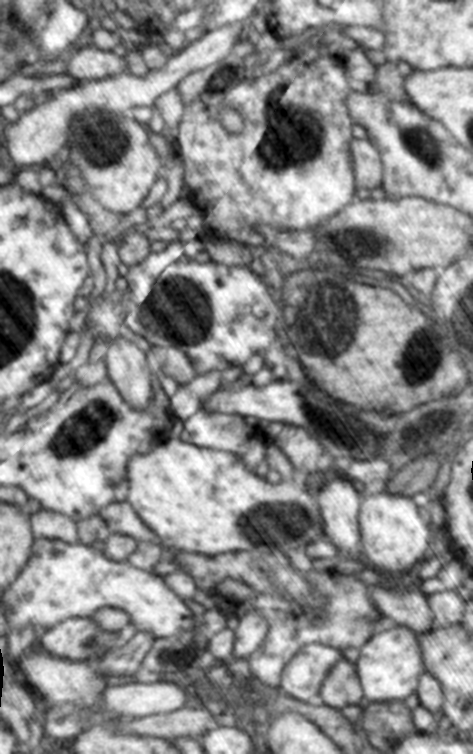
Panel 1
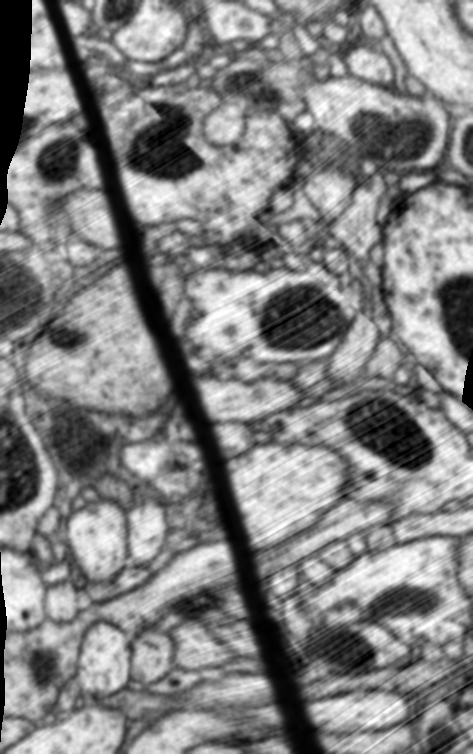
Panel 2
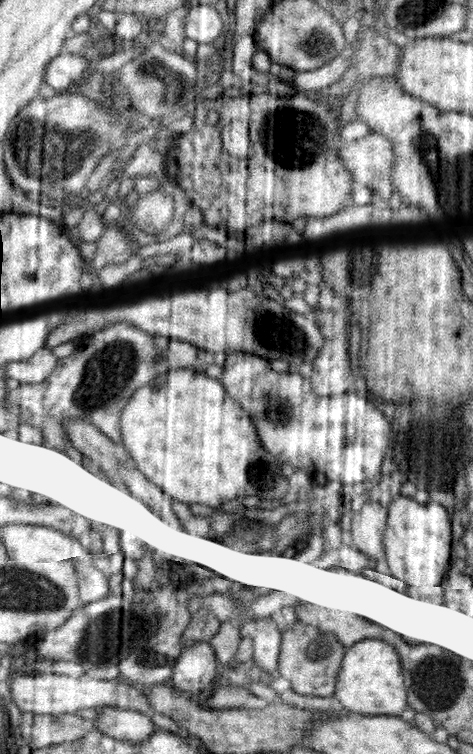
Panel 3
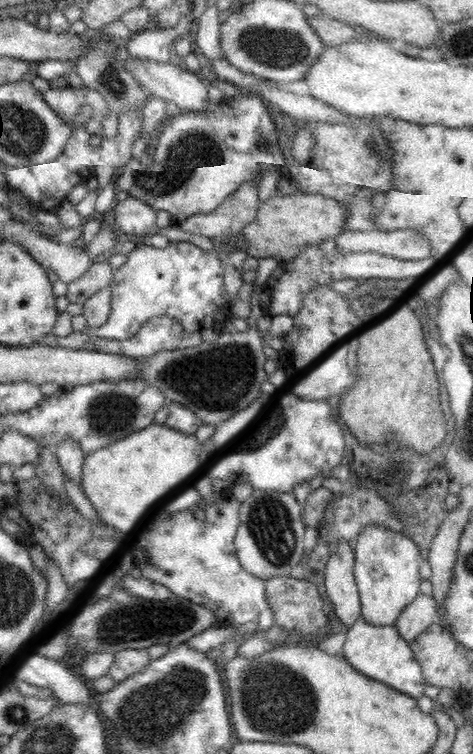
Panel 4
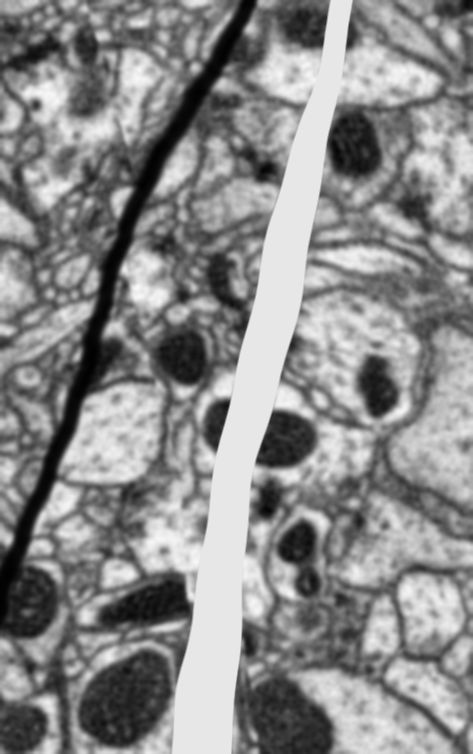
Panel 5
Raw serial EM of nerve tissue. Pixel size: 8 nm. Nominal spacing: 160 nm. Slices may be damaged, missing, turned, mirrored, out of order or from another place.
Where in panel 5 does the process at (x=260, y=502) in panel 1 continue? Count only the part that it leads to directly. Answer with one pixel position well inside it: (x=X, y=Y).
(x=110, y=437)

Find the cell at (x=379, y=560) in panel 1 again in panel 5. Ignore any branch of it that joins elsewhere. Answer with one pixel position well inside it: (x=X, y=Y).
(x=432, y=601)

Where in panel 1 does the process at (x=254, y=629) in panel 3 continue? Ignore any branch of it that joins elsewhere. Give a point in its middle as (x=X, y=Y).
(x=302, y=678)

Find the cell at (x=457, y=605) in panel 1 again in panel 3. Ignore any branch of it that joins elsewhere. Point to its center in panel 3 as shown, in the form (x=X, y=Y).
(x=426, y=592)

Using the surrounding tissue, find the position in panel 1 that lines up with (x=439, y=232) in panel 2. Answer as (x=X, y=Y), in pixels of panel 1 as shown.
(x=18, y=234)

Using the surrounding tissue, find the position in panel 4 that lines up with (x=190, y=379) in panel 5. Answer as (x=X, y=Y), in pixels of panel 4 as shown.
(x=220, y=405)

